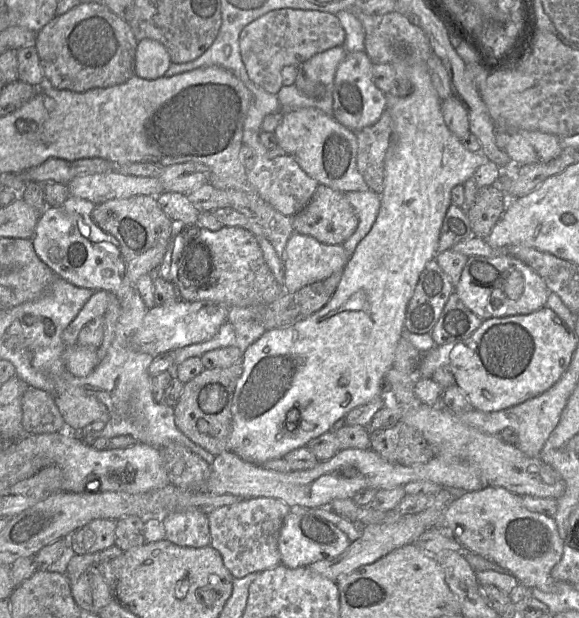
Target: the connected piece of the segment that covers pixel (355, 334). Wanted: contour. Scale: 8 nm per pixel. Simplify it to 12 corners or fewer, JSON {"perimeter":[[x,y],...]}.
{"perimeter":[[388,63],[378,216],[319,311],[242,352],[228,451],[263,466],[386,398],[451,190],[490,160]]}

